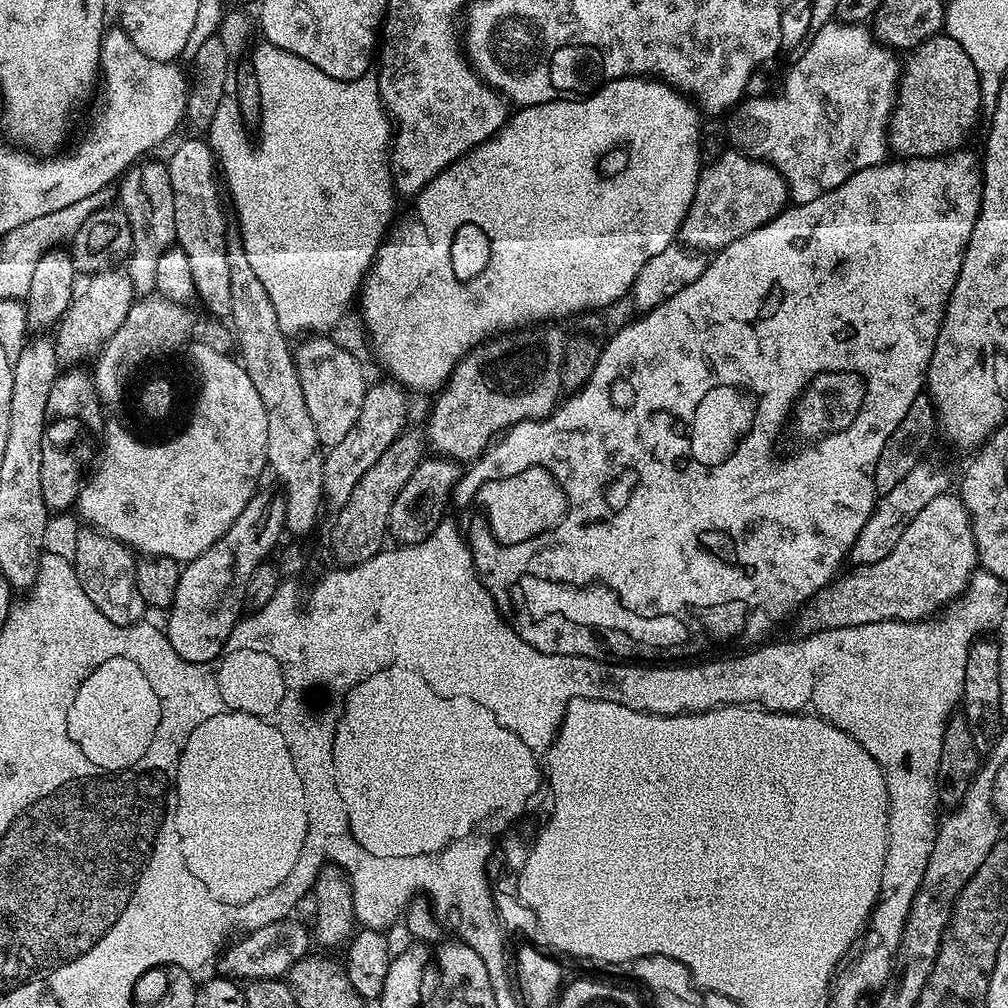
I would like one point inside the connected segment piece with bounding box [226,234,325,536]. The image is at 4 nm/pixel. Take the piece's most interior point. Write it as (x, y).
(294, 452)

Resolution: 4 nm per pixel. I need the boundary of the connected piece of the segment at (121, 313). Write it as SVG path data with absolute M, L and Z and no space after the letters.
M113 266L101 272L93 272L85 280L88 281L79 285L70 306L64 311L64 317L54 328L54 343L60 362L91 361L122 322L126 322L126 314L130 314L134 303L131 280L123 267Z

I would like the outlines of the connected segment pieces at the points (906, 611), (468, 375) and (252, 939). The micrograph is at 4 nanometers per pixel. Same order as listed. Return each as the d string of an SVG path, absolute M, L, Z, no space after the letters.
M951 491L943 492L935 496L924 509L918 510L914 522L906 526L898 546L894 546L894 550L890 550L890 554L886 554L882 562L853 567L853 572L845 571L831 584L827 584L817 596L812 597L798 616L801 633L811 634L827 628L866 626L887 620L927 620L944 610L939 608L946 607L948 603L949 607L964 595L964 590L972 579L972 573L977 571L977 568L972 520L968 517L966 506L961 502L959 495Z
M556 322L517 328L493 336L467 352L456 363L452 377L439 389L435 397L437 400L432 404L432 413L428 416L428 424L426 423L426 440L431 451L441 456L449 456L452 460L475 462L488 451L497 437L507 433L516 424L522 424L525 420L544 420L552 415L561 399L560 379L566 350L566 332L560 328L563 327Z
M296 919L270 922L270 926L262 926L258 930L241 935L234 943L223 949L218 960L218 965L220 964L221 970L224 971L221 973L225 977L239 978L244 982L275 980L283 977L298 960L304 959L310 952L309 925L307 923L304 925L302 921Z

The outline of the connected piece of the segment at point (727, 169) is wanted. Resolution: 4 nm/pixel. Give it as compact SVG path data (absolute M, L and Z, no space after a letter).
M727 150L717 158L713 164L705 163L700 170L700 177L694 190L694 198L690 202L690 210L680 227L679 243L685 248L694 248L705 254L715 253L717 250L750 234L750 230L758 230L766 222L770 222L777 214L789 207L790 197L788 184L764 160L756 160L752 156L745 156L739 150Z

